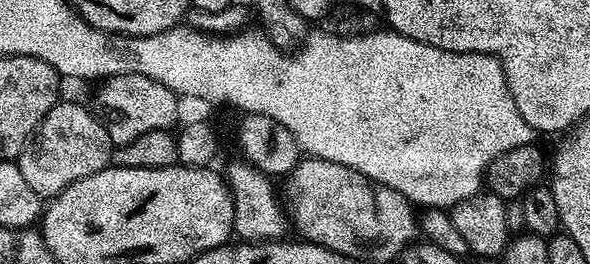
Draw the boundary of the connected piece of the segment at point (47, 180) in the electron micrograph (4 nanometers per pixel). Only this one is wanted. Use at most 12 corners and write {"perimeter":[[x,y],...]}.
{"perimeter":[[59,101],[16,159],[43,200],[111,165],[108,132]]}

